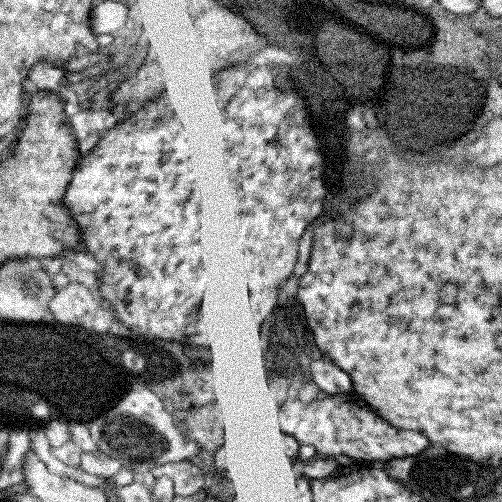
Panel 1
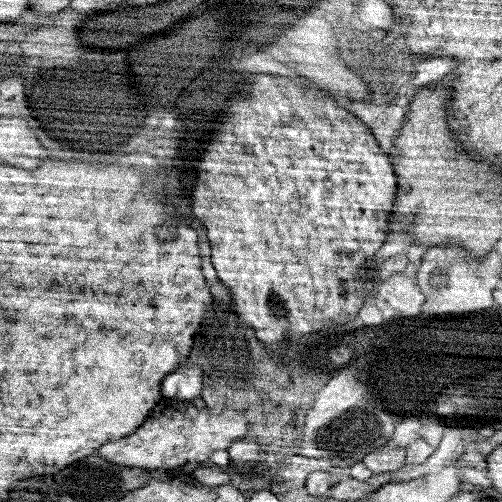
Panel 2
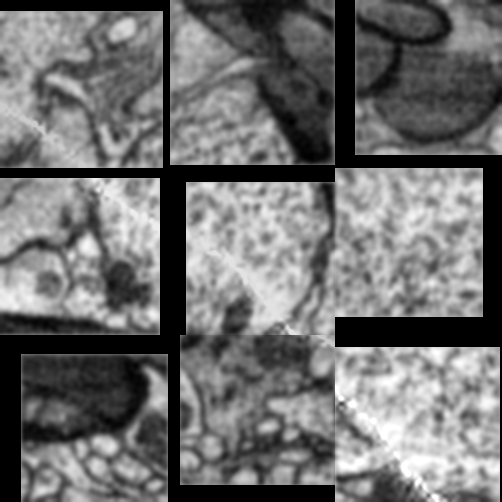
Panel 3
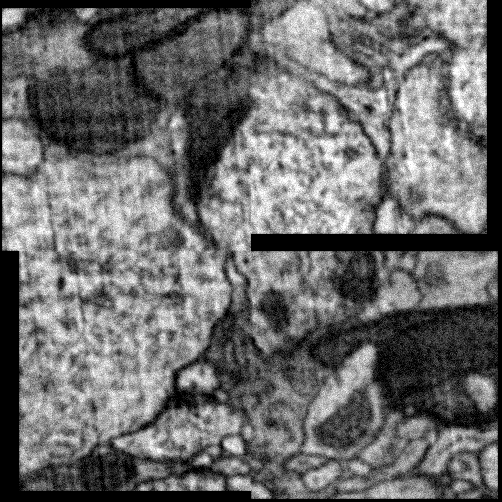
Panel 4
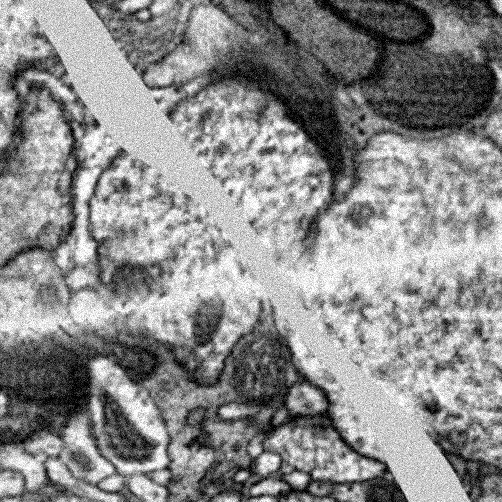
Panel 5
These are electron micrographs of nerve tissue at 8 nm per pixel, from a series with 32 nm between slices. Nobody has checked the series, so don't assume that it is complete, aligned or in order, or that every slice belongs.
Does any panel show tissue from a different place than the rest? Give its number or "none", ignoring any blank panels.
none

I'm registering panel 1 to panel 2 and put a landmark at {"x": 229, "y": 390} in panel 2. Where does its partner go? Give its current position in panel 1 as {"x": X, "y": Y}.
{"x": 290, "y": 386}

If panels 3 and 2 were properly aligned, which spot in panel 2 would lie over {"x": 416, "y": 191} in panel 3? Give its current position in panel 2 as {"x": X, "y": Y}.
{"x": 72, "y": 204}

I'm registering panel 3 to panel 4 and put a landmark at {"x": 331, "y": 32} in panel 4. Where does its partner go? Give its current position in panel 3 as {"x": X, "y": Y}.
{"x": 157, "y": 64}

